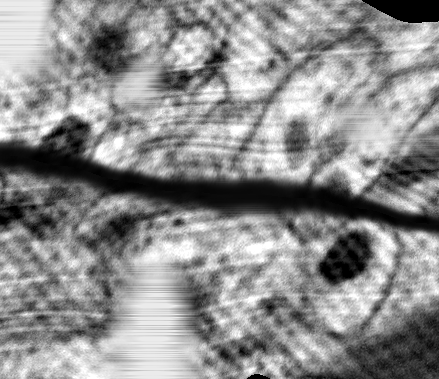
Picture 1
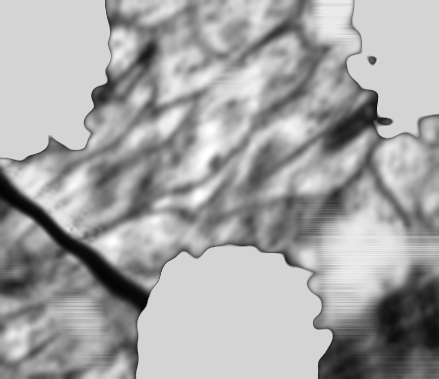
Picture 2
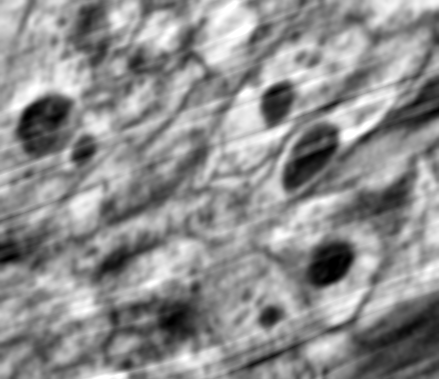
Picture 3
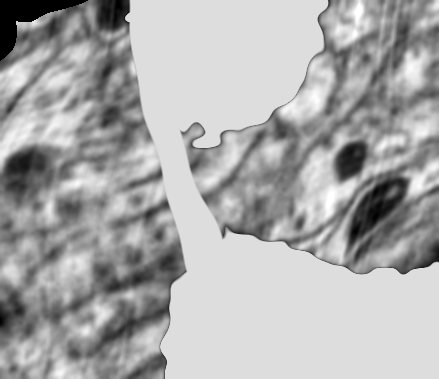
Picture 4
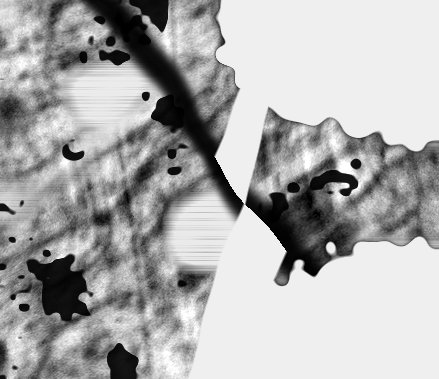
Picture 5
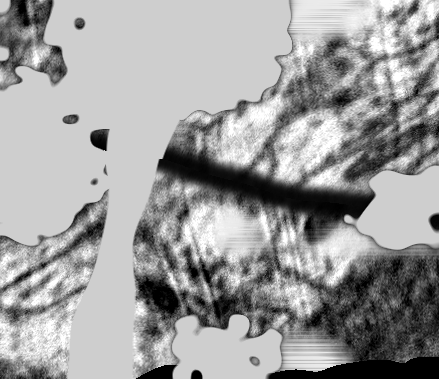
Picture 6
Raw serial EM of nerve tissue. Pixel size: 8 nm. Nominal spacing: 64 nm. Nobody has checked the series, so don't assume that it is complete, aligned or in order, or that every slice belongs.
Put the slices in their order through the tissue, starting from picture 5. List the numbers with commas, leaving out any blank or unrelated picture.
5, 4, 3, 1, 2, 6

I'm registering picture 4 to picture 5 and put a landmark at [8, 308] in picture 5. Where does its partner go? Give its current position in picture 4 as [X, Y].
[52, 377]

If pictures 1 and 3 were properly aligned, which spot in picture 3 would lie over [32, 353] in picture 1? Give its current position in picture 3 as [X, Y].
[56, 371]

